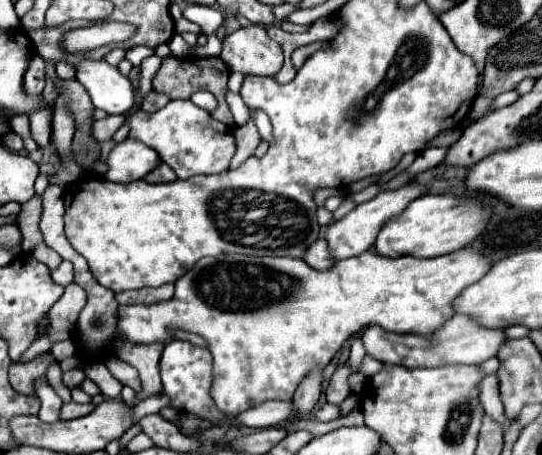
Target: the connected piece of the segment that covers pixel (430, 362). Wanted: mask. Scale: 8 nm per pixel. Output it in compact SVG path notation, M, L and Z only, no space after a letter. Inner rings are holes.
M455 315L451 317L443 327L433 331L429 337L407 333L391 333L385 331L377 325L367 327L363 333L363 345L369 357L381 361L381 363L391 363L391 365L403 365L407 369L417 369L417 367L443 367L443 365L479 365L485 359L493 357L497 349L505 343L503 331L501 329L481 329L475 321L469 321L465 315Z

